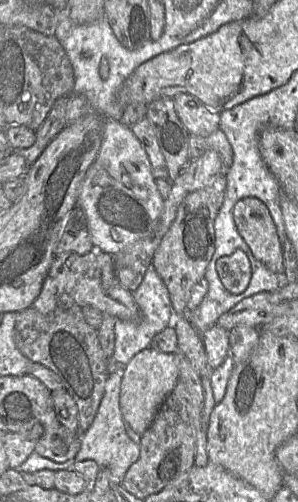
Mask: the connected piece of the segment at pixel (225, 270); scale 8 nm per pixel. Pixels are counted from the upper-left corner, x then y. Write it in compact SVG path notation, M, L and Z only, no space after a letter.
M242 250L219 258L216 269L224 287L231 294L241 294L248 287L252 274L251 264Z

